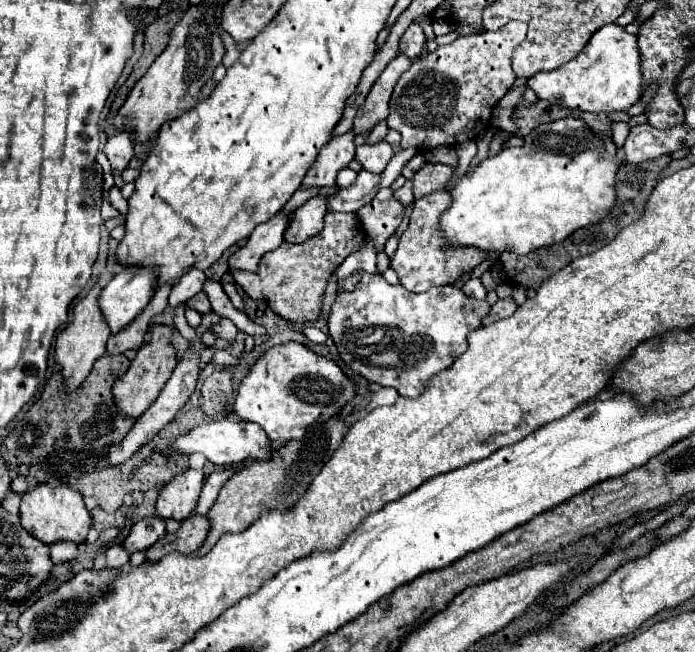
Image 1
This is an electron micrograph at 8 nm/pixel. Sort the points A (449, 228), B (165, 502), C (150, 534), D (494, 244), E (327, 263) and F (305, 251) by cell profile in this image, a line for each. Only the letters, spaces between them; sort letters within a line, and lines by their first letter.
A D
B
C
E F

